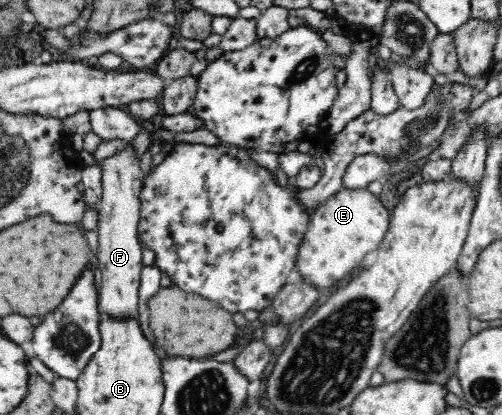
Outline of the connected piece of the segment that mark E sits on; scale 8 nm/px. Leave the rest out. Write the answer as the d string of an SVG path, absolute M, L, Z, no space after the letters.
M344 187L311 212L296 266L302 277L318 289L329 288L337 281L347 279L368 253L377 250L387 234L392 217L392 212L383 204L380 196L367 188Z

